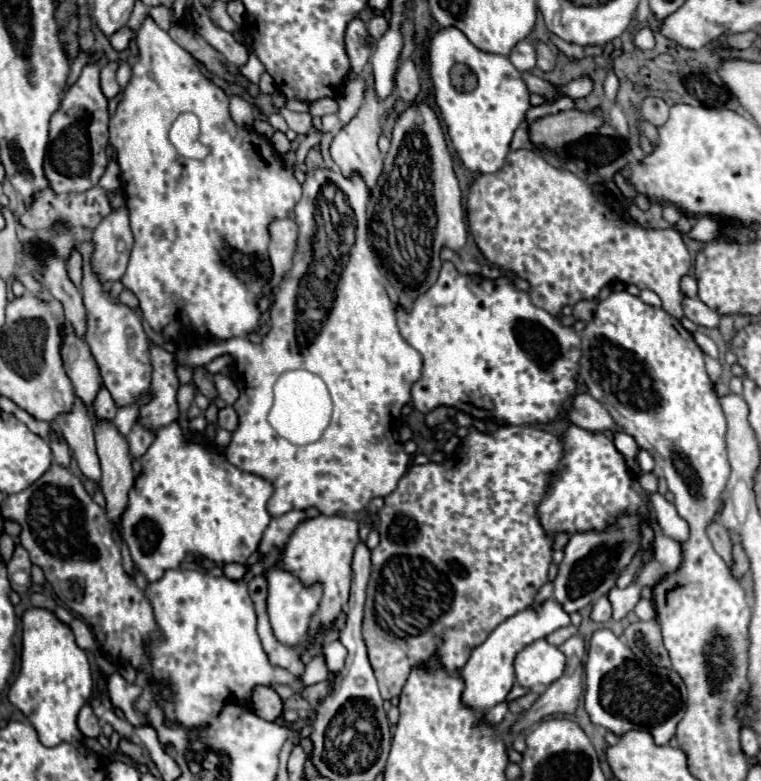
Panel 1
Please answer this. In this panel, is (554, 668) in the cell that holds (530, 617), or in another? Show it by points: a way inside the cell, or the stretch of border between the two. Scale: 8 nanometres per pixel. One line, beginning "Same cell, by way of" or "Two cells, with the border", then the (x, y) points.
Two cells, with the border (516, 685), (514, 663), (517, 654), (519, 654), (519, 652), (521, 652), (523, 648), (529, 646), (529, 644), (535, 642), (535, 640), (546, 639)

